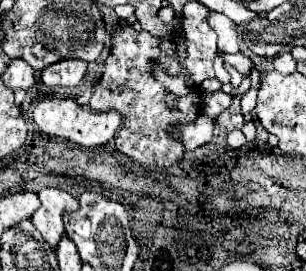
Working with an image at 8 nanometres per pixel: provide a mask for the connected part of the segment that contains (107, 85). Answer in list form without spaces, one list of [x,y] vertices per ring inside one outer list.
[[[121,25],[115,29],[113,33],[113,49],[111,55],[105,59],[103,63],[103,75],[99,85],[95,87],[95,93],[89,101],[89,109],[91,111],[117,111],[123,117],[123,129],[119,131],[117,139],[115,139],[115,147],[127,155],[129,159],[137,161],[143,167],[171,167],[173,163],[177,163],[183,157],[183,145],[179,139],[171,137],[165,133],[165,127],[169,127],[171,123],[191,123],[197,115],[199,115],[199,103],[201,103],[201,95],[199,91],[193,91],[191,95],[183,97],[177,101],[177,109],[169,109],[165,105],[165,97],[167,93],[163,93],[163,85],[157,83],[151,75],[151,61],[161,57],[161,65],[169,71],[169,73],[179,73],[181,69],[181,61],[187,55],[185,53],[185,45],[179,39],[179,51],[175,57],[167,57],[161,55],[159,51],[159,39],[155,39],[153,35],[141,31],[135,33],[133,27],[129,25]]]

